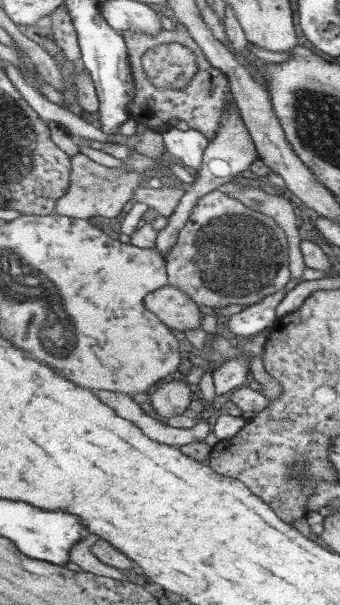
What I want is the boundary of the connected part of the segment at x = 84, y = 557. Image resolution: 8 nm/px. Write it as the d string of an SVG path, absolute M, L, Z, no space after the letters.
M90 535L86 539L82 539L82 543L78 543L72 549L71 561L77 564L82 570L89 571L104 577L111 577L119 580L126 580L126 572L116 567L110 567L102 563L94 554L93 547L99 541L100 537Z

